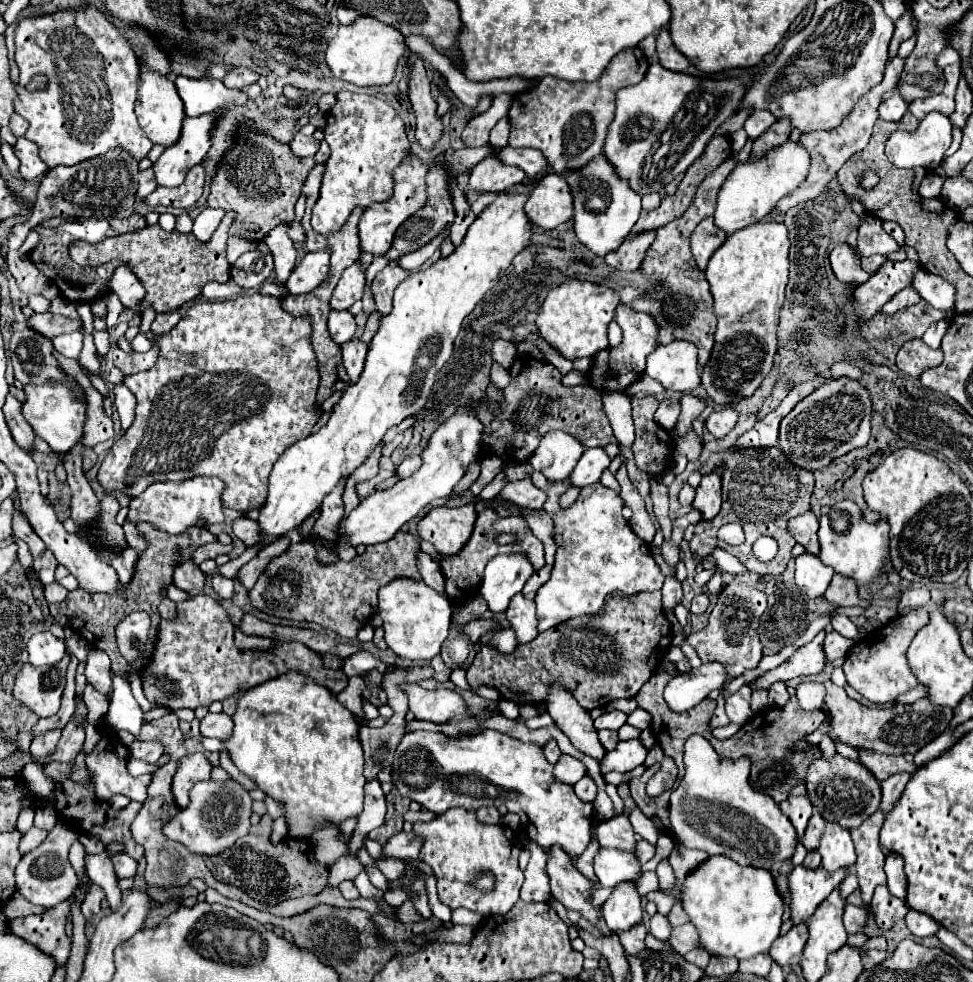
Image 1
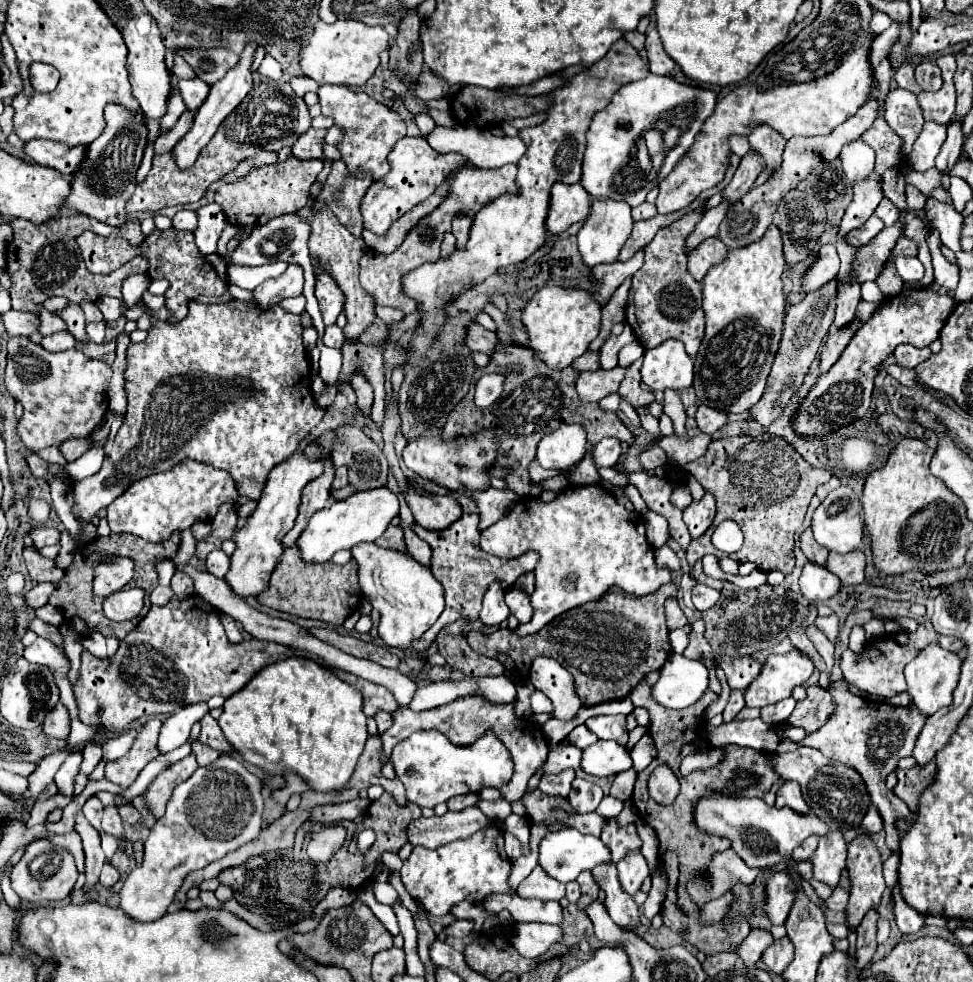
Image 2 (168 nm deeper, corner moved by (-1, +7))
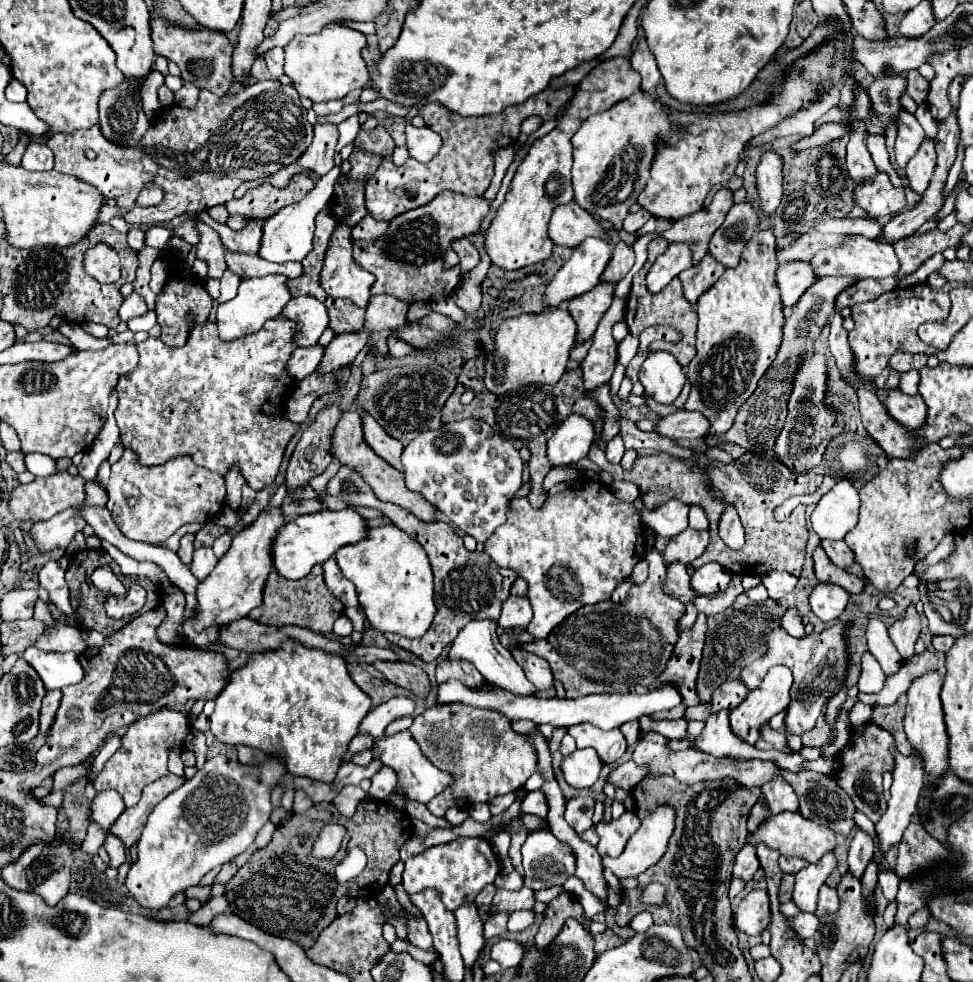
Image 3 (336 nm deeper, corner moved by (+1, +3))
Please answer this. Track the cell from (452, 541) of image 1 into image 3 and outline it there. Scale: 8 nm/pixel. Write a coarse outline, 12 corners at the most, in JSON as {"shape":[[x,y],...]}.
{"shape":[[345,411],[333,455],[359,471],[381,501],[435,521],[437,507],[363,439],[361,413]]}

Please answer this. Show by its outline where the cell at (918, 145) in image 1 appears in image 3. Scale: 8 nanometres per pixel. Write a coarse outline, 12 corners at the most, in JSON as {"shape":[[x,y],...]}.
{"shape":[[925,139],[907,163],[909,187],[925,193],[935,171],[935,141]]}

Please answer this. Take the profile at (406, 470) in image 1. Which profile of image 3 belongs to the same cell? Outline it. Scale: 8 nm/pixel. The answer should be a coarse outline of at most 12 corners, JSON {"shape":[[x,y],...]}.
{"shape":[[485,421],[423,431],[407,487],[485,543],[521,487]]}

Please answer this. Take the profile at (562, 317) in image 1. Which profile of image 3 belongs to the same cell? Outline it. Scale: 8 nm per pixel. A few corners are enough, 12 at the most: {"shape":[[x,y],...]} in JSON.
{"shape":[[567,309],[495,331],[485,387],[555,385],[577,343]]}

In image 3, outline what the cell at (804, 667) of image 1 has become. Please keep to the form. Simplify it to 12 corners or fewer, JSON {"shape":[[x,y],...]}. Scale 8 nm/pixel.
{"shape":[[769,669],[731,711],[731,729],[755,743],[759,729],[789,705],[793,673]]}

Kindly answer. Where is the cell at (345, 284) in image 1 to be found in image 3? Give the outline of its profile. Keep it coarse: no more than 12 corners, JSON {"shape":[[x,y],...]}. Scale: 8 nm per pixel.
{"shape":[[293,297],[283,315],[299,325],[301,347],[315,345],[329,327],[317,297]]}

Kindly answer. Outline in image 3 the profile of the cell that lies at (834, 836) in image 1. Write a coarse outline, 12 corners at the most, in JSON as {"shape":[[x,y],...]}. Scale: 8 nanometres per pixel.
{"shape":[[835,853],[795,875],[793,901],[807,913],[817,909],[819,887],[837,867]]}

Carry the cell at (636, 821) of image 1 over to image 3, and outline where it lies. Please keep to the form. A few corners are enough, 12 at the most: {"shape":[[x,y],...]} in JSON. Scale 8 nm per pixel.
{"shape":[[649,911],[633,917],[631,929],[645,931],[653,925],[653,915]]}

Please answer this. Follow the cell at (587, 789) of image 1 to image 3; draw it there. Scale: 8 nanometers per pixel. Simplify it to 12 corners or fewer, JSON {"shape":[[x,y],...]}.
{"shape":[[567,799],[567,823],[577,833],[593,827],[595,799]]}

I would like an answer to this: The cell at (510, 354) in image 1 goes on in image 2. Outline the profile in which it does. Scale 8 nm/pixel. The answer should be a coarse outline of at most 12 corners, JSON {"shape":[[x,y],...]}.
{"shape":[[477,323],[467,327],[463,341],[471,351],[493,353],[497,337]]}

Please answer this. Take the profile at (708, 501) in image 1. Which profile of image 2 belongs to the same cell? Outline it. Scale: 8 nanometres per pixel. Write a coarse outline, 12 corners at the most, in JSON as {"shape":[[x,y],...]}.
{"shape":[[709,493],[683,511],[691,539],[701,537],[715,517]]}

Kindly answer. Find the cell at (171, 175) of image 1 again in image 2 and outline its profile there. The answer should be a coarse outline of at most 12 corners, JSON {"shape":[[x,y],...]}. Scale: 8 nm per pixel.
{"shape":[[257,41],[211,85],[189,133],[175,145],[181,169],[251,91]]}

